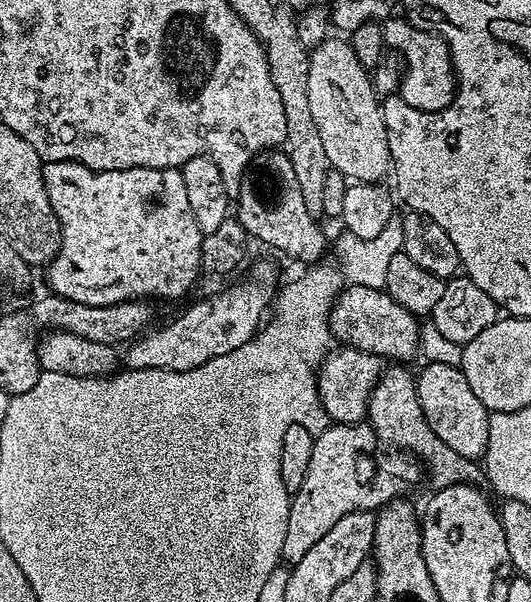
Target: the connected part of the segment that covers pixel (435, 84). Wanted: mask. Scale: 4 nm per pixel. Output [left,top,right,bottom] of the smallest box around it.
[382,17,456,111]

